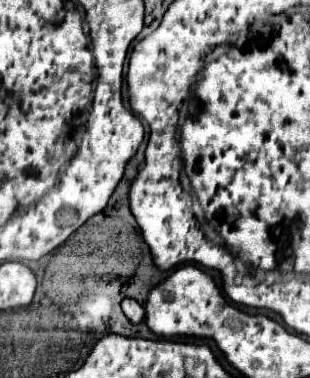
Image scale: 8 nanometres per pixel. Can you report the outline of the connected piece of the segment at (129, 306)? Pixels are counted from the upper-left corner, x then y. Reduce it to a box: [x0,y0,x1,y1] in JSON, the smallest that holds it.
[121,298,145,324]

